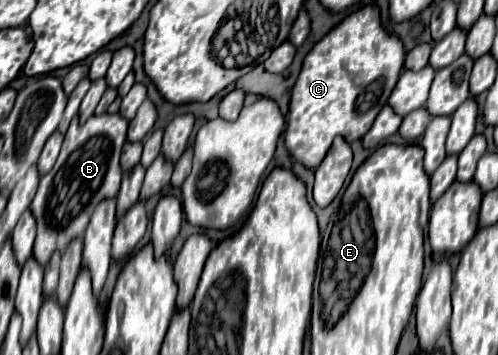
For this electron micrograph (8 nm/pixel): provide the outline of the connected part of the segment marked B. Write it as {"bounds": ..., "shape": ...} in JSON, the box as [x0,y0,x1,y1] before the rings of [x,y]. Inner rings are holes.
{"bounds":[30,114,128,266],"shape":[[[102,114],[88,118],[86,124],[72,120],[64,138],[62,152],[54,168],[40,178],[38,192],[30,204],[30,210],[38,224],[34,258],[46,266],[54,252],[64,252],[72,238],[82,238],[90,222],[92,210],[104,200],[114,198],[120,190],[120,154],[126,142],[128,122],[120,114]]]}

